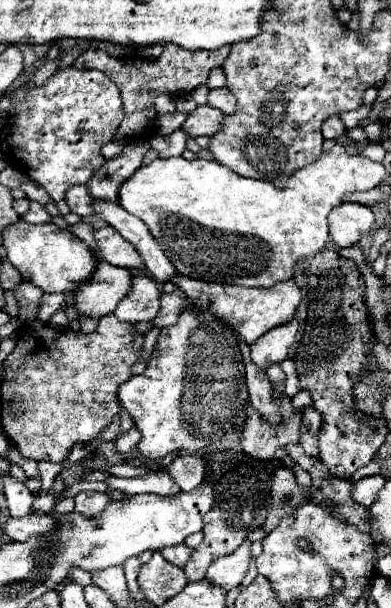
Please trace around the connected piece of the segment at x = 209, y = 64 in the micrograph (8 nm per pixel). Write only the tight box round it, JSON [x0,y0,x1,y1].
[77,44,231,140]

